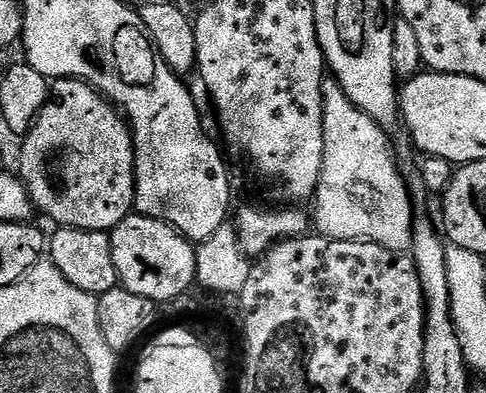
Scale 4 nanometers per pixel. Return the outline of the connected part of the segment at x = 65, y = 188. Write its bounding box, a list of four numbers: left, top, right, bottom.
[19,78,136,232]

